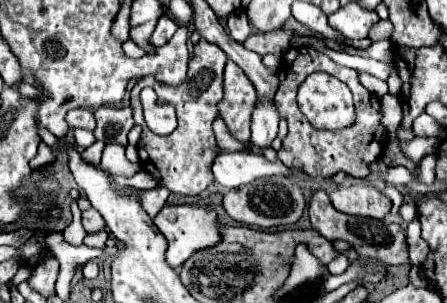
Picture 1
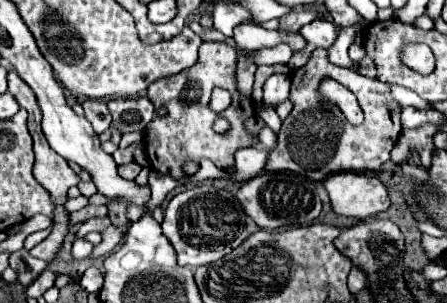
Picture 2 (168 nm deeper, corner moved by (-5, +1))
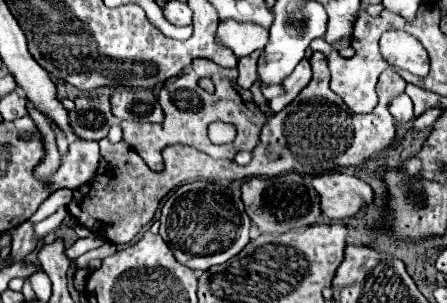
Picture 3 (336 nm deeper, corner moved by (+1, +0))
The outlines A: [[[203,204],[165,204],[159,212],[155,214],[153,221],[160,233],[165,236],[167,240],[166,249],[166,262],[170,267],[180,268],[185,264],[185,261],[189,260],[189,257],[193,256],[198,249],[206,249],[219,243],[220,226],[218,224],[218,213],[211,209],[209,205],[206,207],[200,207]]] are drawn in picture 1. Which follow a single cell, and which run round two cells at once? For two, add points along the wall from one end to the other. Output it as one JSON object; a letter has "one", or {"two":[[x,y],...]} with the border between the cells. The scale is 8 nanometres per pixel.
{"A":"one"}

